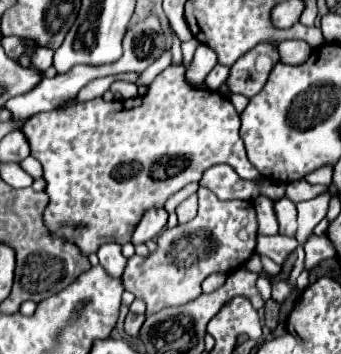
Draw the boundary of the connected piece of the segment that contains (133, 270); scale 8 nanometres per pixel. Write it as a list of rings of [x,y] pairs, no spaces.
[[[199,188],[199,212],[187,224],[165,228],[157,238],[157,250],[147,258],[131,256],[125,272],[125,290],[147,304],[147,314],[169,306],[181,306],[201,294],[201,282],[215,272],[233,272],[241,268],[257,246],[257,214],[253,200],[219,200],[211,190]]]

